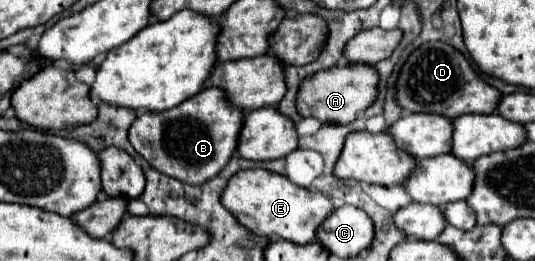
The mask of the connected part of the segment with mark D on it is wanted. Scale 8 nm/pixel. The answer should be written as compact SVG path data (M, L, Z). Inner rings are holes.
M425 43L411 53L397 81L397 103L411 113L439 113L451 119L465 113L493 113L501 93L485 83L481 75L447 43Z

